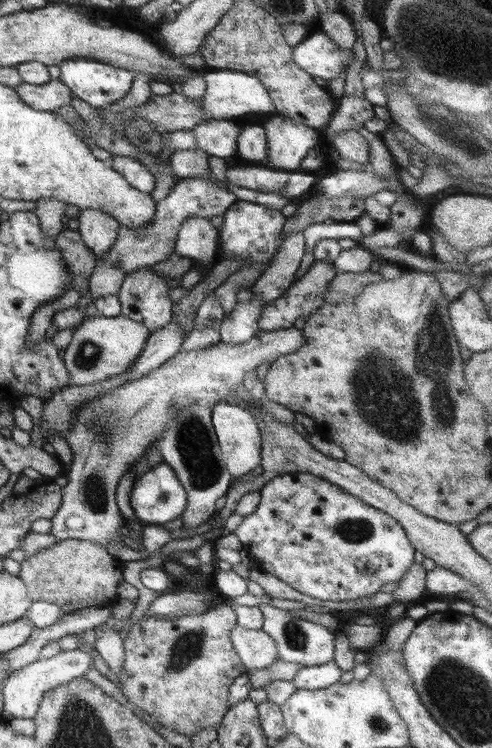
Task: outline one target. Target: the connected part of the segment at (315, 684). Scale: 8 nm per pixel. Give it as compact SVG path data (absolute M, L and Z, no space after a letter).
M330 662L323 666L302 667L292 682L297 690L321 690L337 684L343 674L342 669Z

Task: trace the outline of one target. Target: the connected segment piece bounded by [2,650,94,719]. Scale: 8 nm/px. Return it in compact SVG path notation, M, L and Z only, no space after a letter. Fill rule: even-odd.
M81 650L64 651L48 659L40 658L8 676L2 688L4 710L14 719L33 719L37 715L40 702L42 702L46 692L70 683L73 679L83 678L86 675L86 670L93 667L93 657L86 652L81 652Z

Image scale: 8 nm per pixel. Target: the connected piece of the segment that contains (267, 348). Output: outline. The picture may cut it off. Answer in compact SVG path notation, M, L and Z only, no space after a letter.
M292 326L284 330L272 332L258 332L252 340L244 344L224 344L218 342L214 346L194 350L194 352L178 352L160 368L152 370L150 374L132 380L120 388L106 390L100 398L86 402L77 412L77 418L70 424L70 432L64 438L72 449L72 464L67 466L64 474L68 478L67 484L62 488L61 505L58 512L50 519L52 521L52 537L59 541L76 539L96 542L105 546L112 540L120 540L120 528L125 525L124 517L117 505L116 485L120 477L126 473L128 467L144 455L152 443L157 443L164 433L164 429L172 424L175 412L183 406L196 401L208 401L211 408L218 402L225 402L225 396L232 396L234 391L244 382L246 374L256 370L264 362L274 362L277 357L290 354L304 346L304 333L302 329Z

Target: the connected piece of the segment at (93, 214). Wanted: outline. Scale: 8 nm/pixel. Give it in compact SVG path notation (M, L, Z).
M80 209L78 232L96 257L108 253L118 236L120 223L100 210Z

